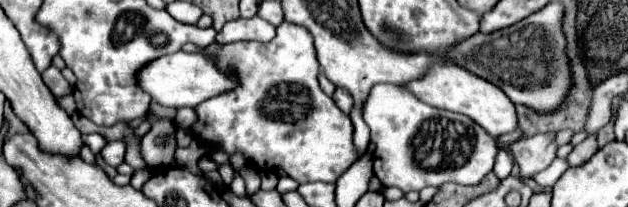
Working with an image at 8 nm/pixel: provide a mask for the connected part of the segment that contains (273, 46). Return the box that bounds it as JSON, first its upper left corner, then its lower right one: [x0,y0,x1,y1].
[183,21,359,183]

